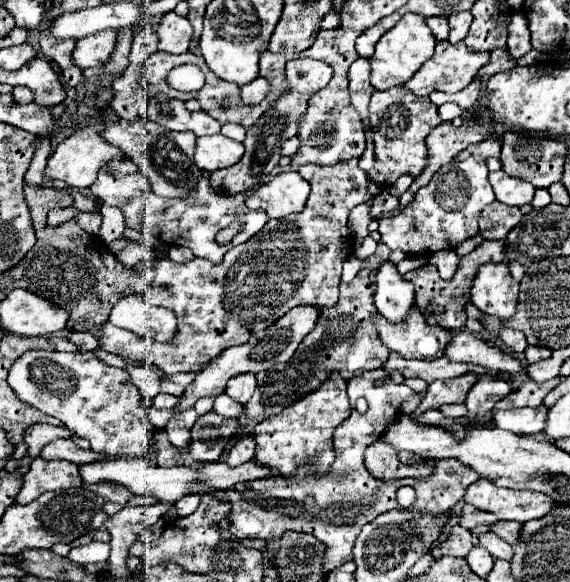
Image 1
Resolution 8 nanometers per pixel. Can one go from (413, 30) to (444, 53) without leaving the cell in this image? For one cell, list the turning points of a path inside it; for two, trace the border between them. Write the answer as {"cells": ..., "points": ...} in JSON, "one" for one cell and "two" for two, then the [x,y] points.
{"cells":"two","points":[[406,85],[421,69],[421,66],[434,54],[438,41]]}

